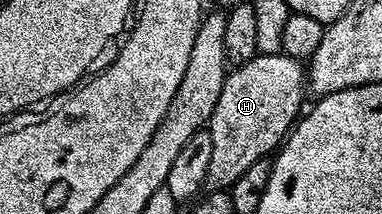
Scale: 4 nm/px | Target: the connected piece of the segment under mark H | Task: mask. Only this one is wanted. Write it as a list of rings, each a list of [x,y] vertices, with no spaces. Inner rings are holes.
[[[258,54],[248,64],[233,67],[208,123],[212,136],[210,182],[218,188],[233,188],[248,168],[269,159],[299,121],[306,94],[307,67],[286,54]]]

